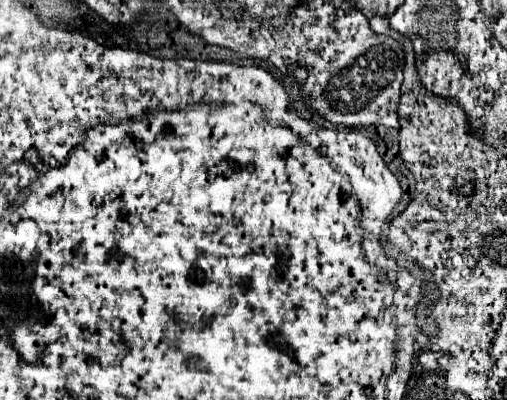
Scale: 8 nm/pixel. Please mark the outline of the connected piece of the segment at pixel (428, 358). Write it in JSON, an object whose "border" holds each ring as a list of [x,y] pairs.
{"border":[[[427,350],[427,352],[423,352],[423,354],[419,356],[419,362],[423,364],[423,368],[425,368],[425,370],[439,372],[439,362],[437,362],[437,358],[439,358],[439,354],[437,354],[437,352]]]}

